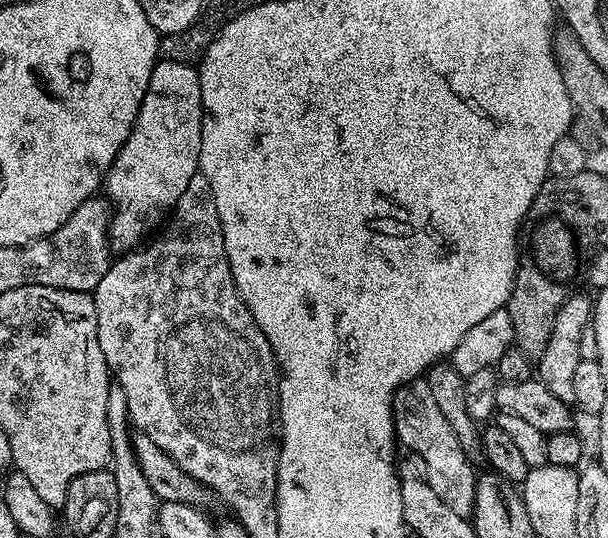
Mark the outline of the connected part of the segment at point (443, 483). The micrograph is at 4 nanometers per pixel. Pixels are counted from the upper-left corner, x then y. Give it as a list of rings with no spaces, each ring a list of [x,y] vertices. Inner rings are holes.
[[[417,380],[399,386],[392,397],[392,423],[396,426],[396,436],[401,447],[409,446],[415,457],[422,460],[423,476],[441,498],[442,504],[454,508],[458,516],[471,519],[476,495],[477,471],[472,471],[469,451],[462,448],[450,420],[442,416],[442,408],[434,401],[427,381]]]

